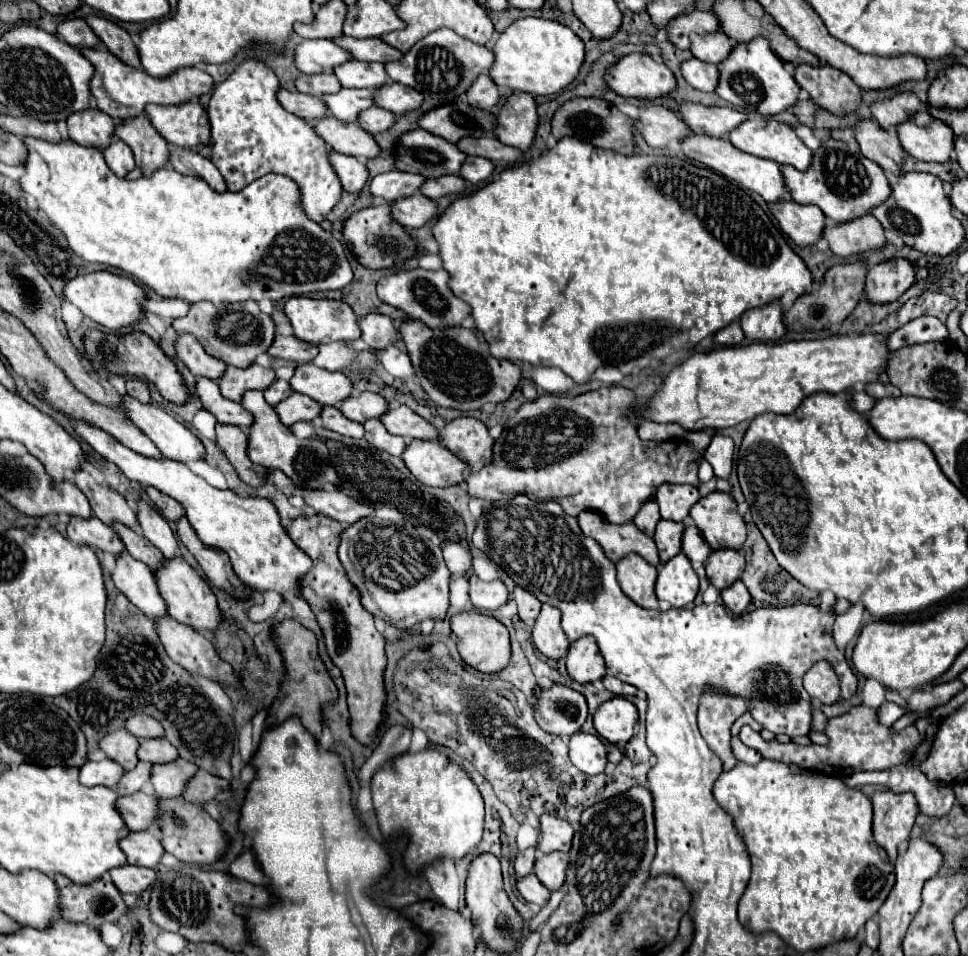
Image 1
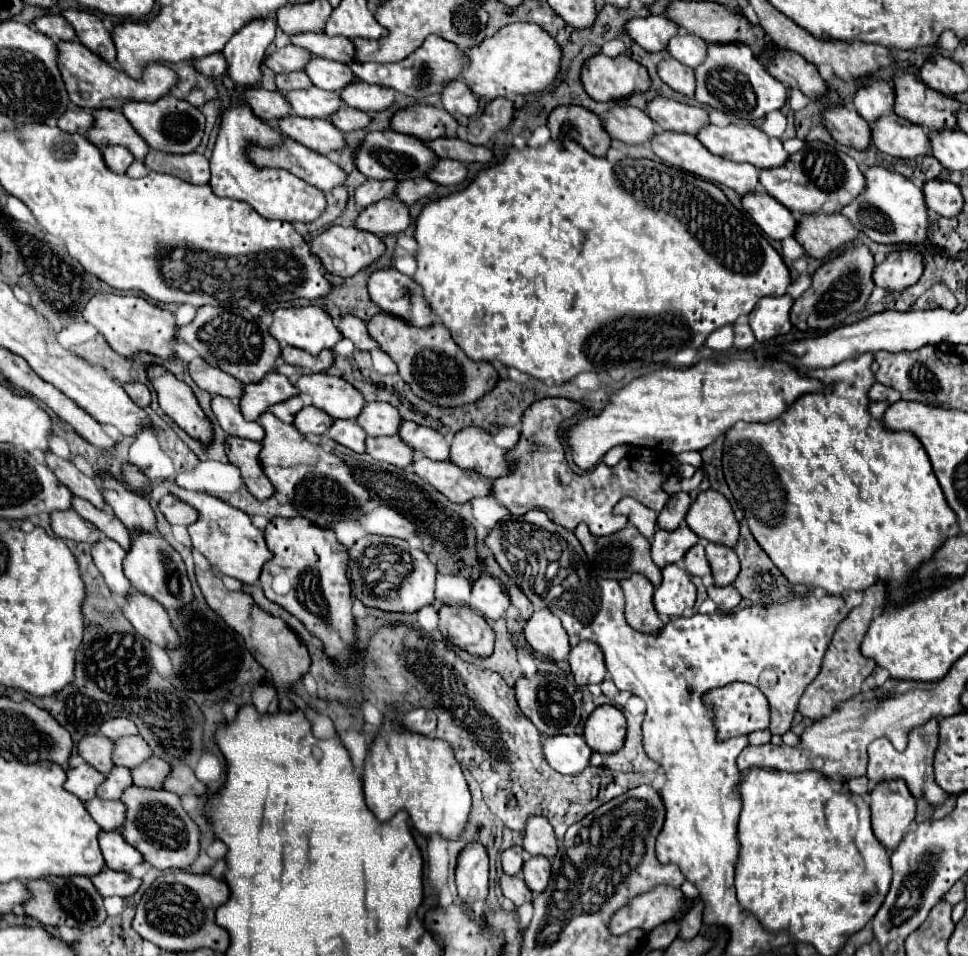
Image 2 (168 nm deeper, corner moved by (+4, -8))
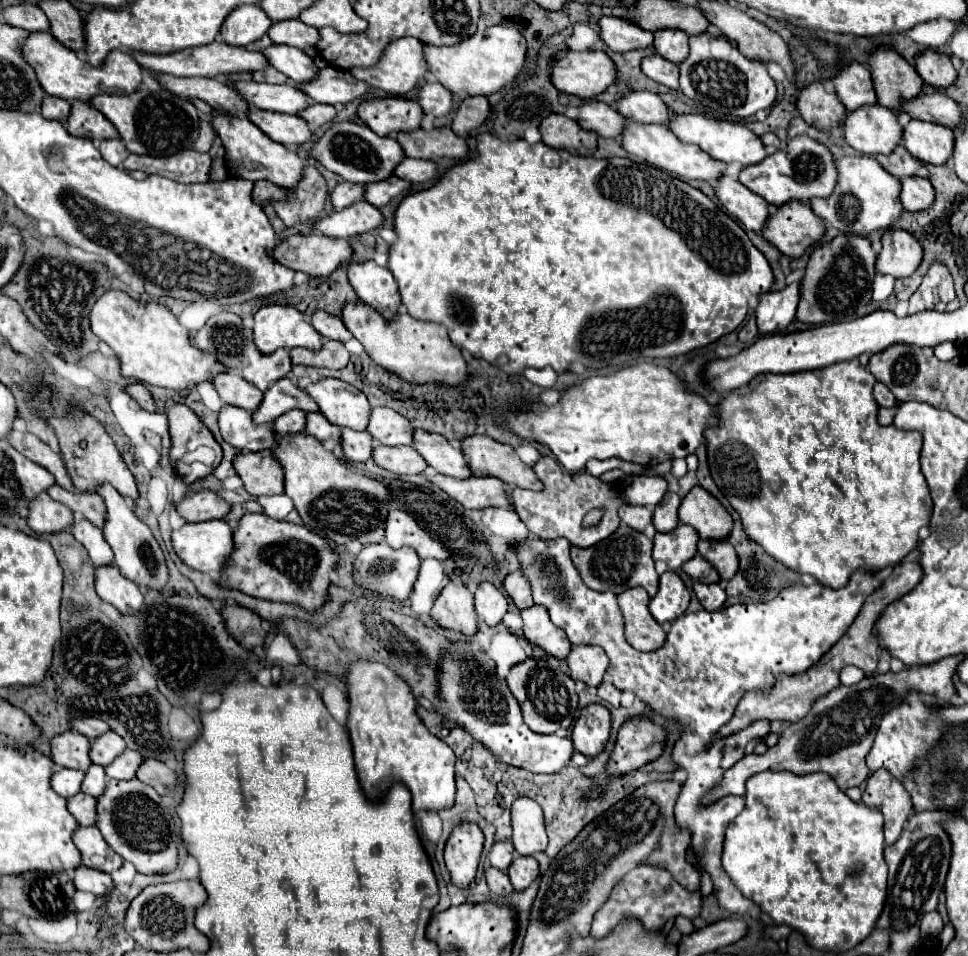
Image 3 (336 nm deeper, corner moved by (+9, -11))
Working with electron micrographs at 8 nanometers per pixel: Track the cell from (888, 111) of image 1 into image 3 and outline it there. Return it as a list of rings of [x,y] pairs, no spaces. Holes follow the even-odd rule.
[[[851,62],[847,68],[843,68],[833,78],[833,86],[837,90],[839,100],[849,112],[877,102],[871,72],[859,62]]]

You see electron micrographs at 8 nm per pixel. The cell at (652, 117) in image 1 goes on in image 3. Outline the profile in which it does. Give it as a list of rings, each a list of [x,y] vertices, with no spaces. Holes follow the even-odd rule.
[[[589,102],[581,106],[581,114],[577,118],[581,128],[593,130],[603,138],[619,138],[625,130],[625,118],[611,106],[603,102]]]

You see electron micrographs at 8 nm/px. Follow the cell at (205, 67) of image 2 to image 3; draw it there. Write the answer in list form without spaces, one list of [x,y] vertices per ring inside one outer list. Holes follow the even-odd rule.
[[[221,42],[209,44],[207,48],[191,48],[191,52],[175,52],[175,56],[135,56],[135,60],[139,60],[139,64],[143,64],[145,70],[155,70],[155,72],[165,72],[171,76],[185,76],[185,78],[201,76],[201,78],[217,78],[217,80],[223,80],[225,74],[255,72],[255,70],[265,70],[267,66],[271,66],[261,52],[231,48]]]

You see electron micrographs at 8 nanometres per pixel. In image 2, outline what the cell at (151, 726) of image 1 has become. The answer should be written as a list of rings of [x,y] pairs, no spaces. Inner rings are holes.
[[[112,719],[112,721],[104,721],[104,725],[100,725],[100,733],[104,737],[116,741],[126,735],[138,735],[138,727],[128,719]]]

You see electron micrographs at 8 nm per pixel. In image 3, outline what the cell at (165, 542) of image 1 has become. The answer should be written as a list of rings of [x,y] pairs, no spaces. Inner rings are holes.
[[[45,388],[43,390],[43,398],[45,398],[45,404],[43,404],[43,412],[41,416],[47,418],[49,426],[55,430],[57,438],[59,438],[59,444],[61,444],[61,456],[65,460],[65,466],[69,470],[69,476],[75,484],[75,488],[79,492],[97,492],[99,486],[103,484],[111,484],[113,488],[119,490],[119,494],[129,502],[129,504],[135,504],[137,498],[139,498],[139,492],[137,492],[137,486],[135,486],[135,480],[133,480],[133,474],[129,472],[129,468],[125,466],[125,462],[121,460],[121,454],[119,450],[115,448],[113,440],[109,438],[109,434],[105,432],[105,428],[91,416],[83,414],[83,412],[73,412],[65,418],[57,418],[53,416],[53,410],[51,406],[47,404],[47,396],[49,396],[49,390]],[[85,440],[87,448],[81,448],[81,442]]]

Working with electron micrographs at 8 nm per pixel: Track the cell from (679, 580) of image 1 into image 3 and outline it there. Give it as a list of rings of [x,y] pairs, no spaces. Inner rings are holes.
[[[665,572],[659,578],[659,592],[651,598],[649,610],[653,618],[663,622],[673,622],[685,614],[689,606],[689,590],[675,572]]]

